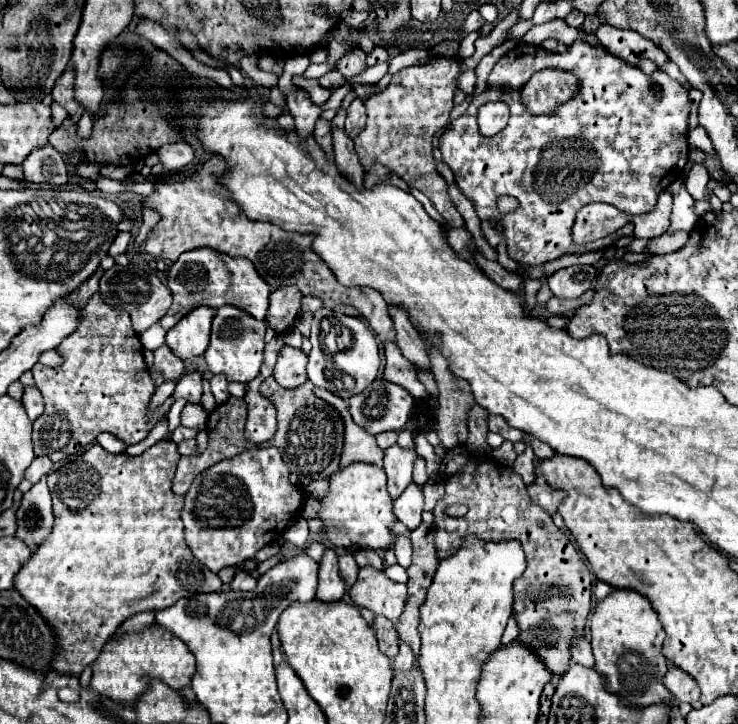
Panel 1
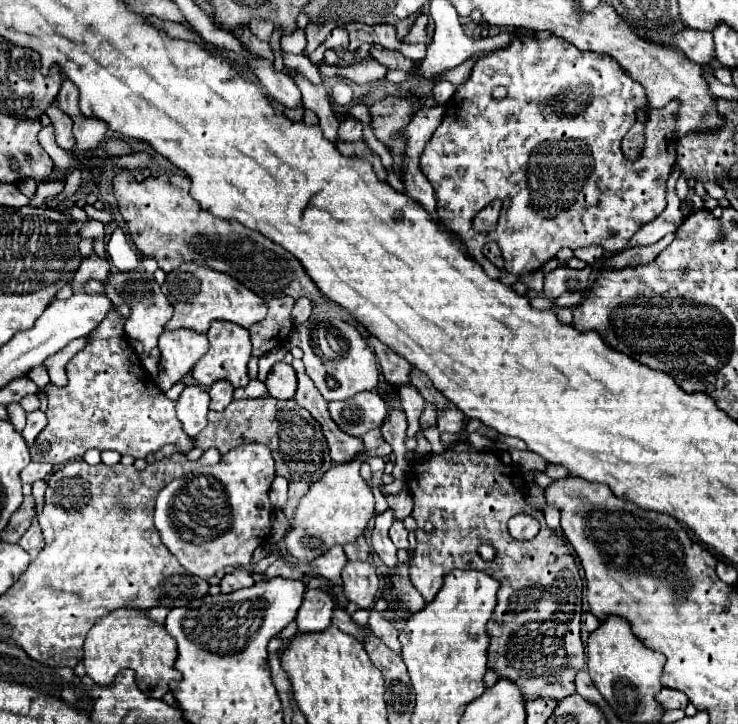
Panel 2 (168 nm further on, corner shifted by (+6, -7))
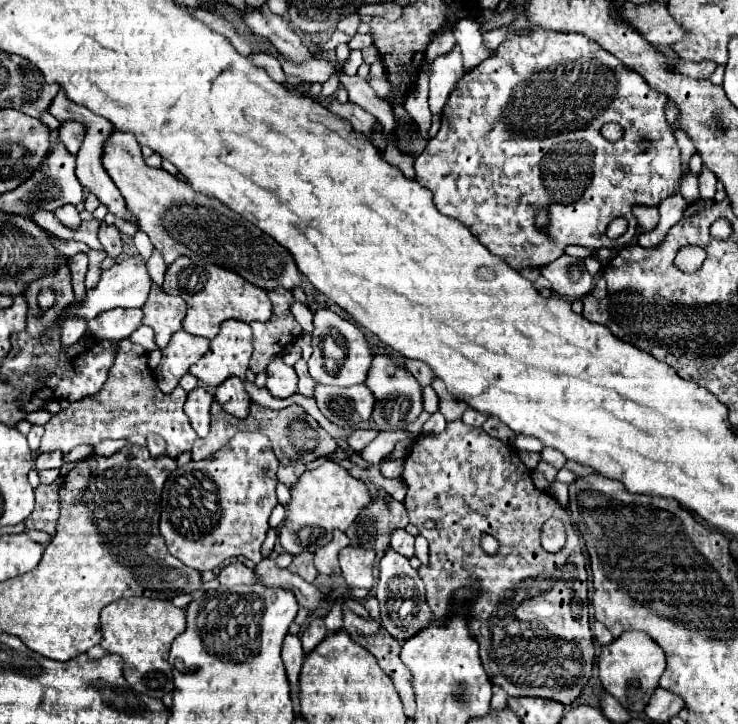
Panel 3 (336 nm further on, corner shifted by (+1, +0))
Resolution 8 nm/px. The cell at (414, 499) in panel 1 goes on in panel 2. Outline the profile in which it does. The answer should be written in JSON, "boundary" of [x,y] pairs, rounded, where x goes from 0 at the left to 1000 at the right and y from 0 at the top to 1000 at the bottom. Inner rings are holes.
{"boundary":[[[534,718],[531,729],[528,729],[528,746],[537,751],[537,757],[553,760],[553,735],[550,735],[550,729],[547,729],[545,721]]]}

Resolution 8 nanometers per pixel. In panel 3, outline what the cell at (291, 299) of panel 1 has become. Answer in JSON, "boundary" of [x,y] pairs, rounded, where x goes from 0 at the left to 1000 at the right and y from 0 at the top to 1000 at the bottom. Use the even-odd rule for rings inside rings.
{"boundary":[[[378,396],[364,402],[370,419],[370,435],[359,446],[340,446],[343,454],[343,490],[337,507],[351,515],[359,512],[364,496],[383,485],[383,479],[408,463],[408,449],[394,432],[397,405]]]}

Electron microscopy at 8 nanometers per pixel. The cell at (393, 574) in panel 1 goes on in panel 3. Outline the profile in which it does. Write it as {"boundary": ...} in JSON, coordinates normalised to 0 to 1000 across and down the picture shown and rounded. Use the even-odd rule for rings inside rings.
{"boundary":[[[454,827],[451,830],[451,838],[449,844],[443,847],[440,852],[440,863],[446,872],[457,872],[457,869],[465,869],[465,830],[462,827]]]}

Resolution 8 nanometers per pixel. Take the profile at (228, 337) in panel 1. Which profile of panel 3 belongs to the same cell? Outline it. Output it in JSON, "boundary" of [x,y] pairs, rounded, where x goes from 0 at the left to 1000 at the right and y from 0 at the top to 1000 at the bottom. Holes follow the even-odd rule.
{"boundary":[[[310,441],[302,446],[297,463],[286,471],[283,485],[259,507],[259,518],[264,518],[275,532],[294,535],[308,521],[332,523],[332,512],[337,507],[337,493],[343,488],[340,452],[335,446],[324,446]]]}

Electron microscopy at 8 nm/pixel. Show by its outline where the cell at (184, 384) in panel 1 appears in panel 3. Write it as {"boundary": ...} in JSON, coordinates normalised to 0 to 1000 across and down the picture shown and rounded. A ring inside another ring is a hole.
{"boundary":[[[275,535],[262,537],[253,543],[251,554],[251,573],[256,576],[262,593],[267,595],[270,604],[278,604],[283,598],[283,562],[289,557],[289,546],[278,540]]]}

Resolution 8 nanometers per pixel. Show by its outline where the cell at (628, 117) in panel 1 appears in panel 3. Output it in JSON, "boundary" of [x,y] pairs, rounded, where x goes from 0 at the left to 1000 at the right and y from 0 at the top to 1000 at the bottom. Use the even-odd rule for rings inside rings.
{"boundary":[[[714,37],[711,40],[714,46],[706,46],[706,48],[695,48],[687,59],[682,59],[663,81],[657,81],[652,90],[646,90],[641,98],[630,101],[627,109],[619,115],[617,126],[611,128],[600,156],[598,156],[598,178],[595,184],[579,195],[579,203],[576,209],[565,217],[562,222],[562,236],[565,236],[565,250],[579,258],[584,267],[587,267],[587,278],[592,283],[592,289],[606,297],[606,300],[614,300],[619,305],[625,305],[630,314],[636,314],[636,319],[673,355],[679,355],[684,363],[690,363],[695,372],[709,372],[709,369],[736,369],[747,360],[752,360],[757,352],[763,352],[763,344],[768,338],[790,338],[790,341],[798,341],[798,344],[809,344],[809,341],[825,341],[825,344],[839,344],[839,341],[847,341],[852,338],[860,325],[863,325],[863,305],[860,300],[855,297],[855,286],[860,280],[869,280],[869,283],[879,283],[879,286],[893,286],[893,280],[909,269],[915,269],[917,258],[920,258],[920,250],[925,247],[925,231],[923,231],[923,214],[920,214],[920,203],[915,198],[915,186],[909,181],[909,173],[904,170],[898,153],[901,153],[901,142],[904,137],[890,128],[888,123],[882,123],[877,117],[877,112],[850,95],[844,87],[839,87],[839,81],[833,81],[828,73],[822,73],[820,68],[814,68],[806,57],[785,48],[785,46],[752,46],[752,43],[741,43],[741,40],[733,40],[733,37]],[[774,140],[793,140],[793,175],[790,178],[771,178],[774,175],[774,164],[768,164],[768,156],[766,156],[766,148],[774,148],[776,142]],[[817,170],[841,170],[844,175],[844,192],[839,192],[836,198],[825,198],[817,186],[814,186],[814,173]],[[866,192],[879,192],[882,200],[877,209],[866,209],[863,206],[863,195]],[[730,291],[741,291],[744,297],[744,308],[730,316],[728,308],[725,308],[725,300]],[[833,300],[847,300],[852,305],[852,325],[841,325],[839,330],[825,330],[820,325],[820,316],[822,311],[833,302]]]}

